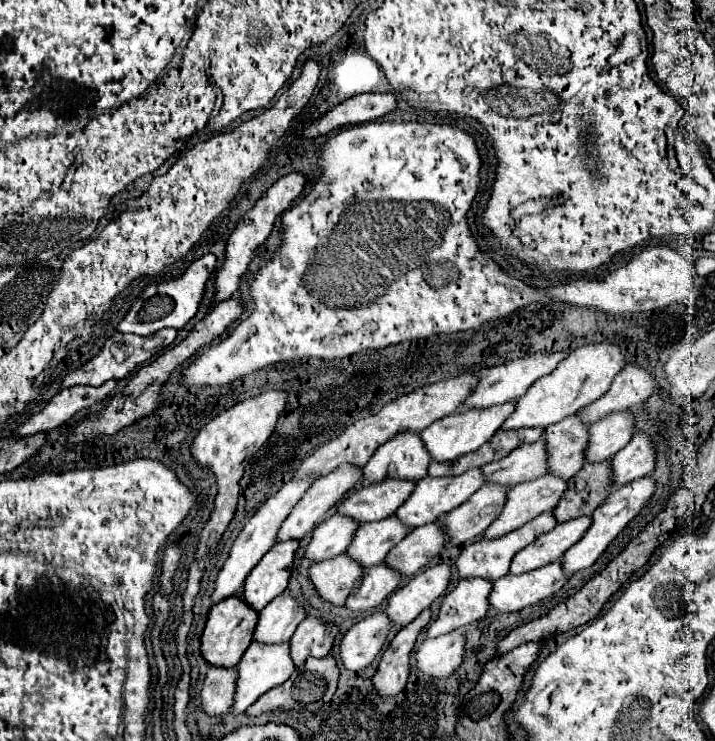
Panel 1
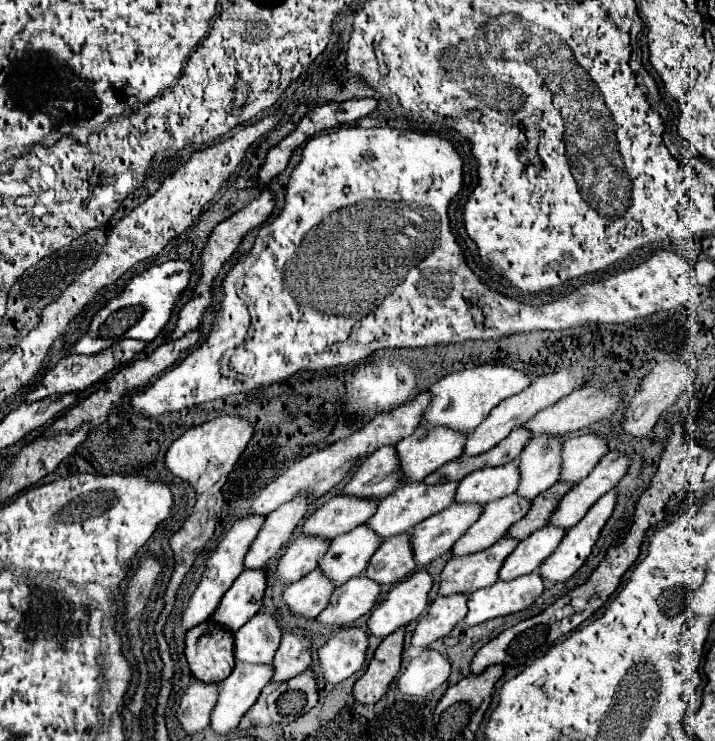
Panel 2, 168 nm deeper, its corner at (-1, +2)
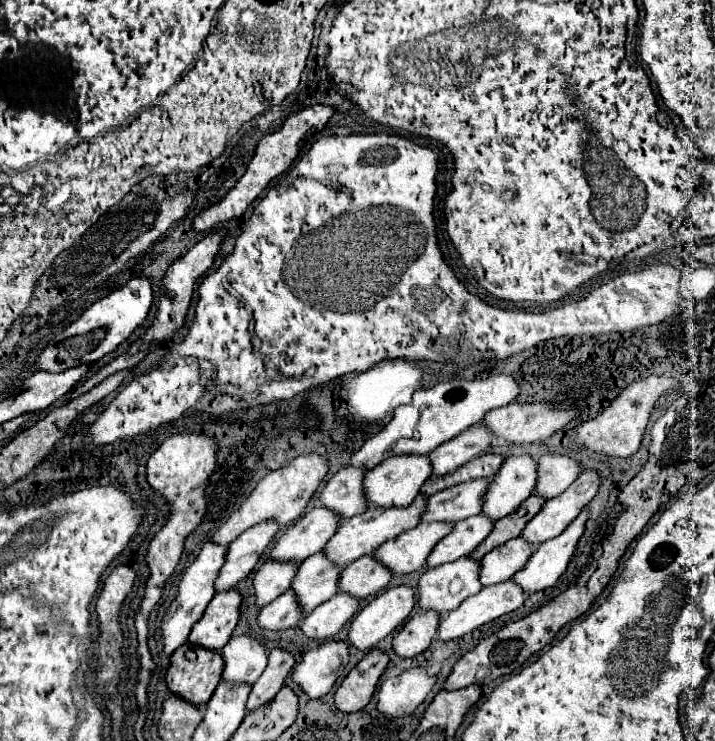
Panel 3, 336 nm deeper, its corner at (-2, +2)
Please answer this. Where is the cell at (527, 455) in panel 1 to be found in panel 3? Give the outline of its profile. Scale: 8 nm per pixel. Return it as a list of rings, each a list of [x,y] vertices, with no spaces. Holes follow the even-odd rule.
[[[493,478],[489,480],[467,480],[465,484],[457,484],[453,488],[445,488],[433,496],[429,496],[427,500],[427,510],[425,514],[421,516],[423,522],[459,522],[459,520],[465,520],[469,516],[475,516],[481,512],[481,504],[483,504],[483,496],[489,488],[489,484],[493,482]]]

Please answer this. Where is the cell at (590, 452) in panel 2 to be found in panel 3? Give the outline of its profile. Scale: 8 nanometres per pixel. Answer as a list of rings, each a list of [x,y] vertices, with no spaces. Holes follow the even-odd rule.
[[[545,454],[537,460],[537,464],[539,464],[539,480],[535,492],[545,498],[555,498],[561,492],[565,492],[583,472],[579,460],[561,454]]]

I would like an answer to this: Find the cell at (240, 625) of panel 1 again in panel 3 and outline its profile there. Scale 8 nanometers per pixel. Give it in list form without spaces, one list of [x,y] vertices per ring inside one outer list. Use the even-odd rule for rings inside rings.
[[[187,642],[171,654],[167,686],[173,694],[193,704],[203,704],[221,682],[221,668],[225,668],[225,662],[217,650]]]

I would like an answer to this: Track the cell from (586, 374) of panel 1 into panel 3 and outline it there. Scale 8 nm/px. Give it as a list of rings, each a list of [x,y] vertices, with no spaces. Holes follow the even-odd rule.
[[[475,424],[469,430],[455,436],[453,440],[441,444],[437,450],[429,454],[433,464],[433,476],[449,474],[465,462],[469,462],[471,458],[481,456],[491,446],[493,438],[493,432],[489,432],[485,424]]]

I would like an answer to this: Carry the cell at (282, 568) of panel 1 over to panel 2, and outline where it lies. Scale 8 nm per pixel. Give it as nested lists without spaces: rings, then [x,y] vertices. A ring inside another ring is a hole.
[[[264,570],[242,572],[226,590],[218,608],[212,612],[208,620],[222,626],[228,632],[236,632],[262,606],[264,588],[266,588]]]

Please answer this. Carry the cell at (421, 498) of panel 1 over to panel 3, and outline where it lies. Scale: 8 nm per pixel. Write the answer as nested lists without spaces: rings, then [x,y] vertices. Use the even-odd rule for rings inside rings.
[[[417,496],[417,500],[409,504],[409,508],[367,508],[363,514],[357,514],[343,522],[323,550],[335,564],[349,566],[357,558],[373,554],[383,542],[399,536],[405,530],[415,528],[419,524],[417,516],[421,516],[421,508],[425,508],[425,496]]]

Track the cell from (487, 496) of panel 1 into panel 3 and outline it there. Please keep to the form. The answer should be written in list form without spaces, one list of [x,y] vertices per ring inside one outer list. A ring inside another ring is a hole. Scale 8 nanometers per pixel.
[[[419,524],[401,536],[385,542],[375,550],[377,560],[381,560],[395,574],[409,574],[425,568],[433,544],[445,538],[453,530],[453,524]]]

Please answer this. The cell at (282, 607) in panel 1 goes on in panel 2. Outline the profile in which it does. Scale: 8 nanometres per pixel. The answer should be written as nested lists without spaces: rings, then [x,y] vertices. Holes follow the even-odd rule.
[[[258,614],[234,632],[234,658],[248,664],[272,664],[280,636],[276,616]]]

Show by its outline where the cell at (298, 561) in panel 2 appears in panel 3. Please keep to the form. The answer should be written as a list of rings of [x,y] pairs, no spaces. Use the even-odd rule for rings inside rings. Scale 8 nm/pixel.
[[[265,560],[253,578],[257,604],[265,606],[287,592],[299,566],[301,564],[277,564],[277,560]]]

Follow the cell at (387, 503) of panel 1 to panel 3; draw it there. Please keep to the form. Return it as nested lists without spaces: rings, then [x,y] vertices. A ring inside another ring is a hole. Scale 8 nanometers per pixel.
[[[313,508],[279,538],[269,558],[305,560],[313,552],[321,552],[321,548],[325,548],[325,540],[337,532],[337,524],[341,524],[341,518],[333,516],[327,508]]]

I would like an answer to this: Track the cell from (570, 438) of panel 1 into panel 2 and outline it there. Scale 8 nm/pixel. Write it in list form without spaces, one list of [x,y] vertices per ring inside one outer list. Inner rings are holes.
[[[534,436],[520,454],[520,484],[516,494],[532,500],[548,490],[560,476],[560,440],[554,436]]]

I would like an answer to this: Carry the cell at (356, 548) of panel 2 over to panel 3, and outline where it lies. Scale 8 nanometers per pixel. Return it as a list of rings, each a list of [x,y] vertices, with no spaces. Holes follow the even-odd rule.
[[[321,552],[303,560],[293,580],[293,590],[297,592],[305,614],[337,594],[337,576],[341,576],[341,568],[329,564]]]

